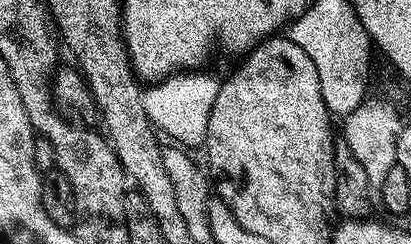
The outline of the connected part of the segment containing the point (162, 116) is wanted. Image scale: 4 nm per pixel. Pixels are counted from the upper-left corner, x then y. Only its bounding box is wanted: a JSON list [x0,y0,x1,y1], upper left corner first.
[142,69,221,149]

